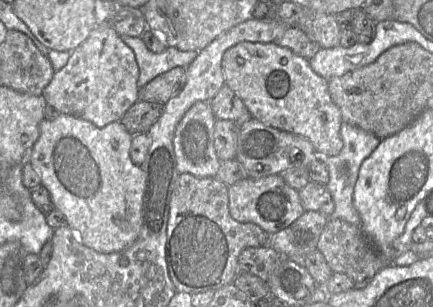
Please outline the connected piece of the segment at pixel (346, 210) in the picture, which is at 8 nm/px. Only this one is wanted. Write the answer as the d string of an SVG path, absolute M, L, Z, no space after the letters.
M342 122L340 129L343 140L343 148L338 155L324 157L324 162L329 172L327 188L333 198L335 210L329 219L340 219L352 225L361 227L361 219L353 204L355 184L359 175L359 169L363 161L368 158L381 142L374 134L355 127L347 122Z

